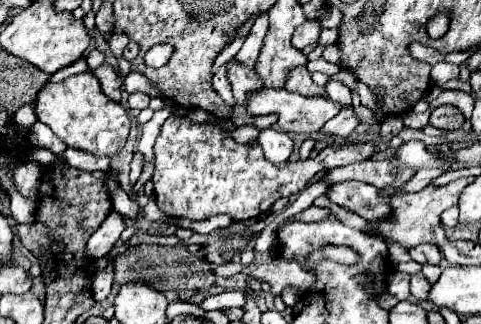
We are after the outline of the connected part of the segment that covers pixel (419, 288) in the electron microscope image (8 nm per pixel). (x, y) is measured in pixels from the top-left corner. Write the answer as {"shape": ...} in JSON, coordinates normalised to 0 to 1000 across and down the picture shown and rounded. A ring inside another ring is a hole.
{"shape":[[[863,840],[863,846],[854,852],[854,907],[859,907],[867,926],[884,926],[884,895],[892,895],[888,858],[884,858],[875,840]]]}

